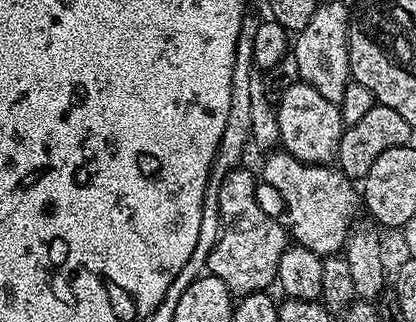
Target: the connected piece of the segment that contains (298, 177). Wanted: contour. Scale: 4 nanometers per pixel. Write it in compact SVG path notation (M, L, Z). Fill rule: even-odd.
M283 150L272 152L264 160L264 180L280 195L288 215L286 228L297 244L314 250L321 258L339 253L347 245L356 207L362 204L358 188L339 167L307 164Z

